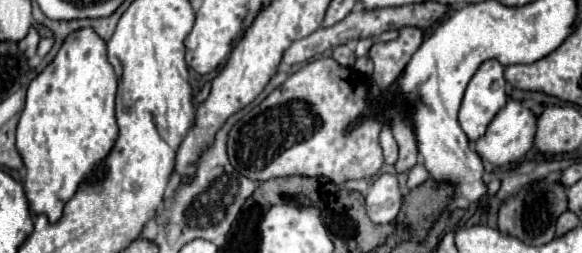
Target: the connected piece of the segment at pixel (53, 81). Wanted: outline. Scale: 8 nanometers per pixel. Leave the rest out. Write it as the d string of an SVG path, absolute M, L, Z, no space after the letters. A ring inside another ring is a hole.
M90 26L70 32L54 60L30 82L26 92L26 106L16 130L16 148L28 172L24 190L34 214L46 214L50 222L58 222L64 204L74 196L78 184L90 178L102 158L106 158L106 154L112 150L114 138L118 136L114 118L116 84L118 78L106 58L106 42Z

